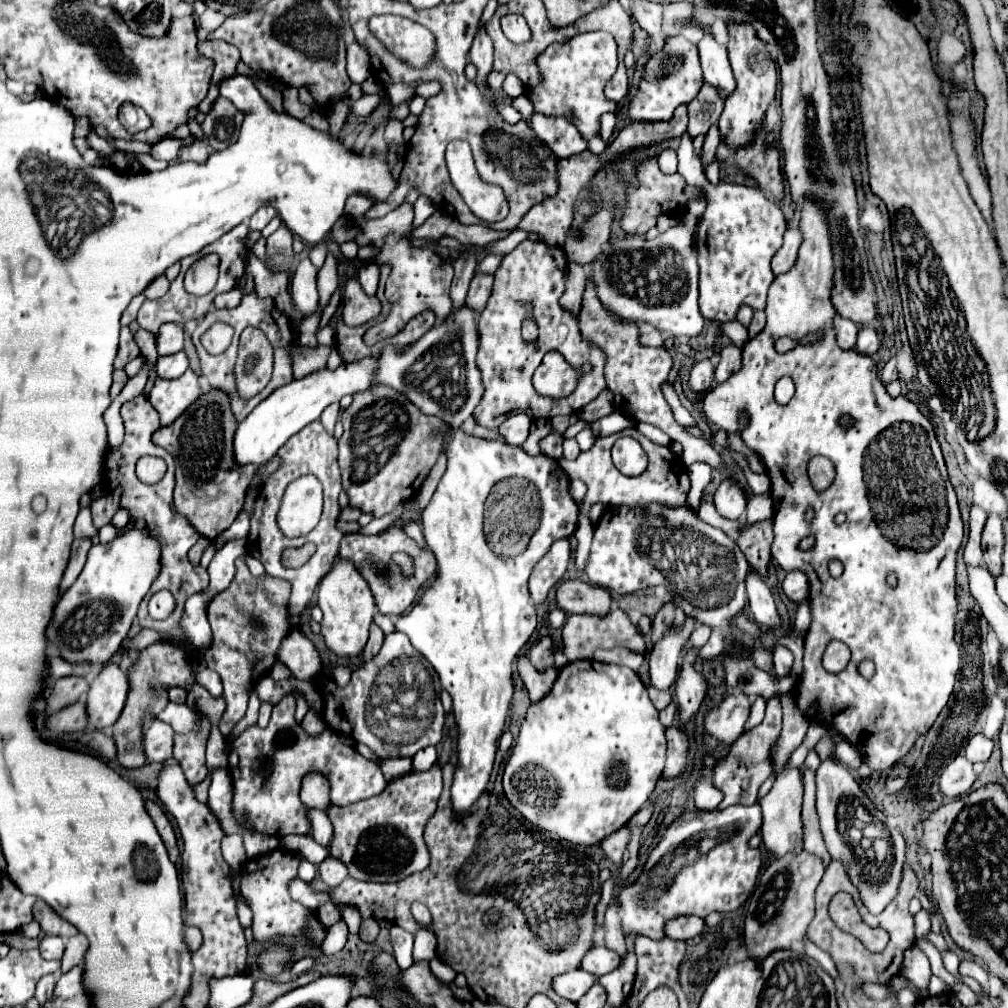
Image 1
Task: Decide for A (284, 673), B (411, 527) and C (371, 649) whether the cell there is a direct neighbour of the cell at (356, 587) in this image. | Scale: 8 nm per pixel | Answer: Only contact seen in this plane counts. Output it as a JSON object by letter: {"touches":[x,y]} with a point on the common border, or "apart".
{"A":"apart","B":"apart","C":{"touches":[367,637]}}

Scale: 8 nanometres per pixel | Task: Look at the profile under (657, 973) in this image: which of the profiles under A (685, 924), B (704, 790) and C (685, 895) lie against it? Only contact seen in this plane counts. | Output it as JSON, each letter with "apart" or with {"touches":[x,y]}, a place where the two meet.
{"A":{"touches":[677,939]},"B":"apart","C":{"touches":[650,937]}}

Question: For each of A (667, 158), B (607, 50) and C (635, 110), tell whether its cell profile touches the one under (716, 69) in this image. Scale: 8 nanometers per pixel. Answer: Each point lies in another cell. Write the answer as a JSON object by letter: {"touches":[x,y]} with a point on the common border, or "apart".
{"A":"apart","B":"apart","C":{"touches":[699,63]}}

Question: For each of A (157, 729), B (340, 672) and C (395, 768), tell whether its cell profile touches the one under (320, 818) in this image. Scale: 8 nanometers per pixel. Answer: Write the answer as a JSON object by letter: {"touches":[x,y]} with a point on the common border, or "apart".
{"A":"apart","B":"apart","C":"apart"}

